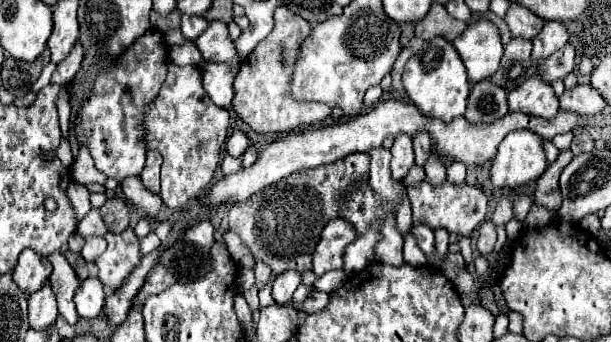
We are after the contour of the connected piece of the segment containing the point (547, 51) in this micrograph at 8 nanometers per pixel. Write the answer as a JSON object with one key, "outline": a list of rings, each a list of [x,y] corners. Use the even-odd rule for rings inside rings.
{"outline":[[[545,21],[539,35],[533,39],[533,67],[539,69],[545,59],[549,59],[557,49],[561,49],[569,39],[567,29],[559,21]]]}

